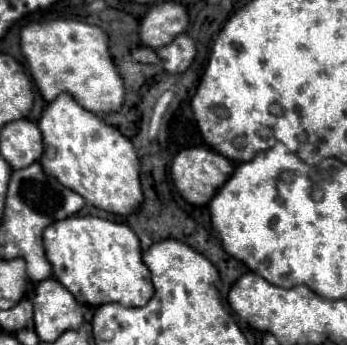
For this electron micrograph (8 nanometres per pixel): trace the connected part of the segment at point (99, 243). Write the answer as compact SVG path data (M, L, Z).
M70 216L50 224L44 230L44 250L48 262L52 264L52 278L58 280L64 288L68 288L80 304L100 306L116 302L122 306L144 306L154 294L150 270L142 262L140 240L126 224L110 222L96 216Z

